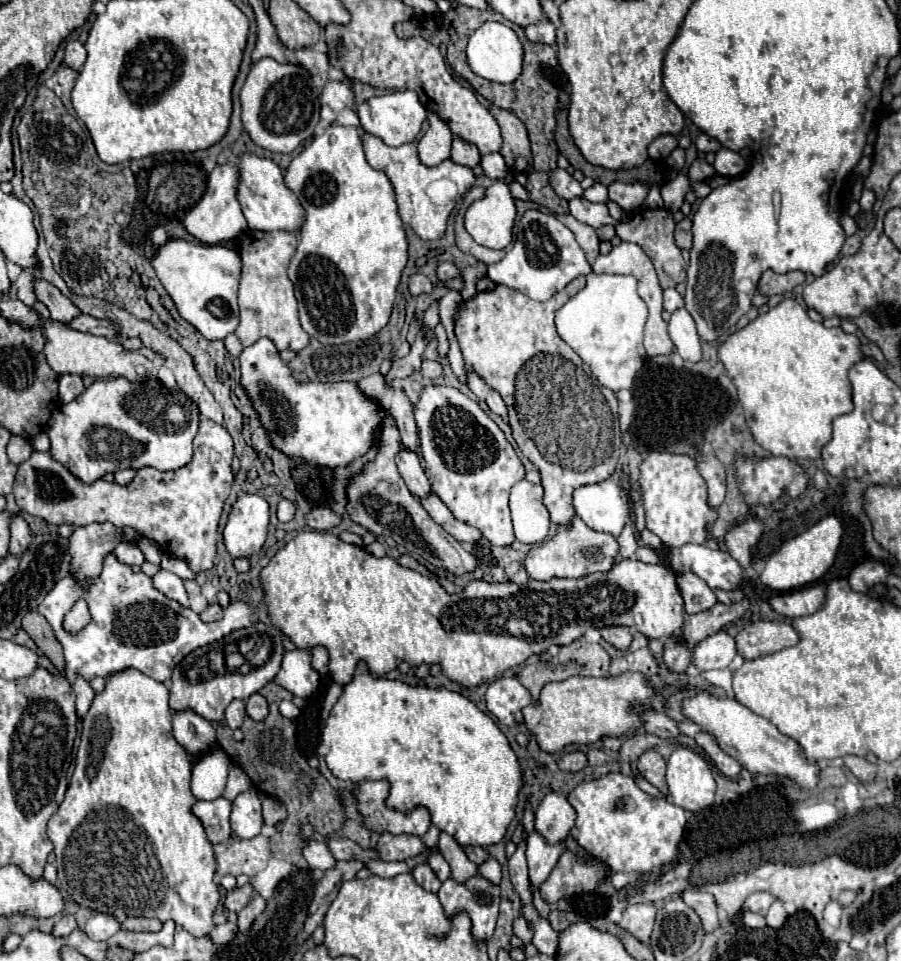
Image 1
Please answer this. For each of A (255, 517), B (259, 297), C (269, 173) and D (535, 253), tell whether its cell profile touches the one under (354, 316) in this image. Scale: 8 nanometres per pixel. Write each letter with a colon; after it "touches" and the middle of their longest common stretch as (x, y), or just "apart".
A: apart
B: touches (294, 290)
C: touches (297, 199)
D: apart

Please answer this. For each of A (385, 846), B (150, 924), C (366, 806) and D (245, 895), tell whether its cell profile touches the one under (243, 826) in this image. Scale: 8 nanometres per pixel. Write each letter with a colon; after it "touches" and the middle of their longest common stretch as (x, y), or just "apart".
A: apart
B: apart
C: apart
D: apart

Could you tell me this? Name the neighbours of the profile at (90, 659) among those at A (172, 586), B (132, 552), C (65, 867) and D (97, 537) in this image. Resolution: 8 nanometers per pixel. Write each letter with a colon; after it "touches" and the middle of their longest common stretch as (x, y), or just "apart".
A: touches (166, 595)
B: touches (123, 562)
C: touches (139, 671)
D: touches (80, 586)

